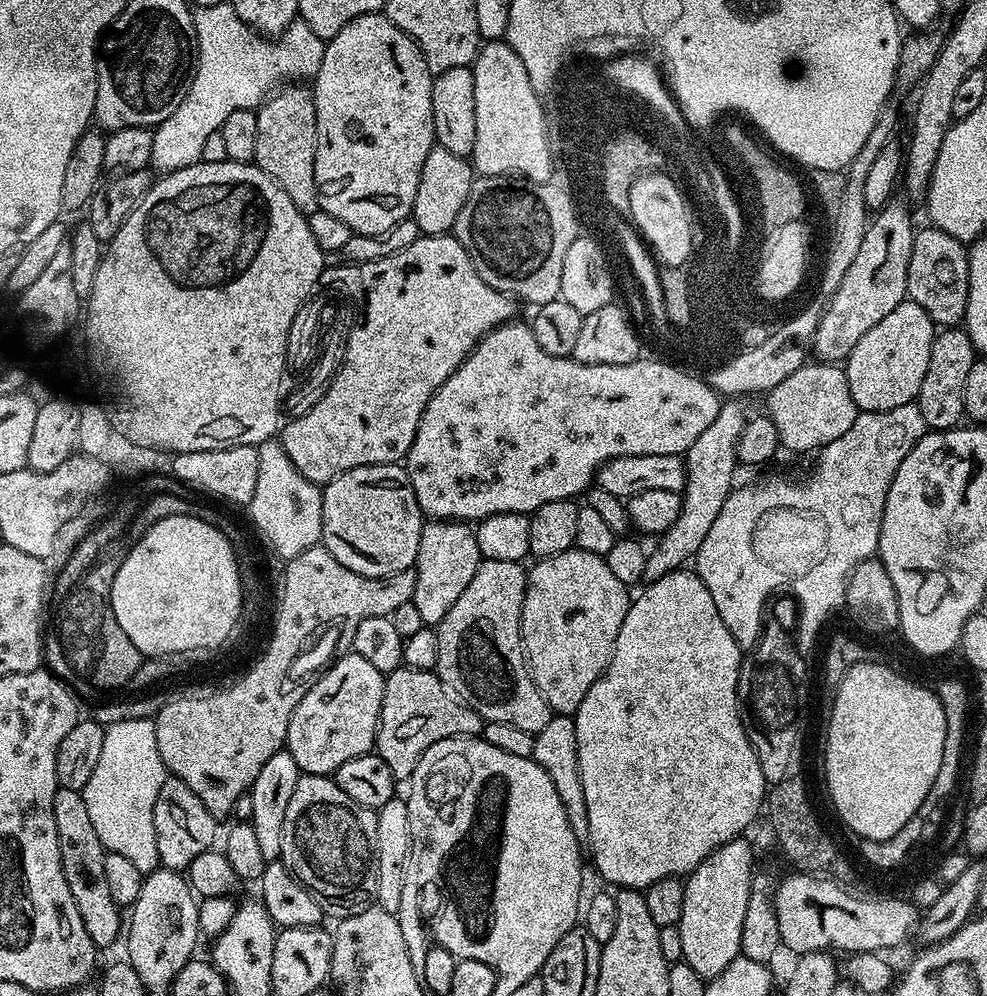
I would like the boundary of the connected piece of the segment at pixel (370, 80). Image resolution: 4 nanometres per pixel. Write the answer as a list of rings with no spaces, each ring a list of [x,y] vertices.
[[[371,12],[350,21],[334,38],[324,45],[322,66],[318,66],[318,74],[311,85],[314,106],[316,107],[316,149],[314,150],[314,182],[318,190],[319,211],[334,214],[341,222],[346,222],[350,230],[357,236],[384,236],[390,229],[396,228],[398,222],[409,219],[414,206],[414,194],[418,194],[418,178],[422,178],[422,162],[426,162],[426,154],[436,144],[434,130],[434,110],[432,109],[432,81],[434,75],[428,69],[419,46],[408,34],[399,29],[394,22],[388,20],[380,12]]]

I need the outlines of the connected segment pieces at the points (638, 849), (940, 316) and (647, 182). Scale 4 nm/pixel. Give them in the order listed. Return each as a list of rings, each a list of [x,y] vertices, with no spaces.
[[[677,570],[651,581],[647,587],[637,600],[635,597],[629,603],[626,622],[622,622],[622,630],[618,630],[608,669],[596,679],[594,686],[590,686],[586,698],[582,698],[582,706],[578,706],[574,714],[578,766],[582,791],[586,793],[586,844],[592,847],[592,860],[601,878],[616,884],[617,889],[643,890],[667,876],[687,877],[714,850],[718,850],[718,846],[743,837],[744,831],[755,822],[756,815],[762,812],[766,804],[766,781],[762,766],[758,766],[758,758],[746,738],[746,730],[740,721],[740,703],[736,701],[742,663],[740,644],[734,642],[734,634],[726,630],[726,622],[722,622],[718,606],[714,606],[714,598],[710,598],[710,590],[706,590],[702,578],[695,571]]]
[[[925,226],[914,235],[914,246],[910,250],[907,299],[913,300],[937,326],[956,326],[966,314],[968,301],[968,248],[965,241],[946,234],[946,230]]]
[[[648,170],[637,177],[630,188],[628,216],[655,259],[661,265],[669,264],[672,267],[669,269],[676,270],[692,259],[694,212],[689,201],[684,201],[679,186],[666,173],[664,170]]]

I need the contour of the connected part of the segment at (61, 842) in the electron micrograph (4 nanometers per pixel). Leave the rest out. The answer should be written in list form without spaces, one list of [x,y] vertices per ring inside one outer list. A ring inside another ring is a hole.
[[[57,787],[54,794],[54,826],[58,830],[58,846],[62,858],[62,870],[66,874],[66,886],[70,886],[70,894],[74,894],[74,902],[78,906],[78,914],[82,914],[82,926],[86,926],[86,934],[97,946],[112,944],[116,935],[121,935],[121,905],[114,902],[110,894],[110,886],[104,877],[105,848],[98,838],[98,830],[94,830],[94,822],[90,822],[90,813],[86,811],[83,791],[75,792],[69,788]]]

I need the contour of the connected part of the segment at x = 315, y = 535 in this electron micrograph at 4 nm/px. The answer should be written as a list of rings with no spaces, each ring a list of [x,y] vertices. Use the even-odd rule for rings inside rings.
[[[279,439],[264,440],[258,445],[258,486],[254,486],[254,498],[246,508],[252,511],[253,526],[283,558],[297,556],[321,543],[321,489],[304,478],[294,462],[290,462]]]

